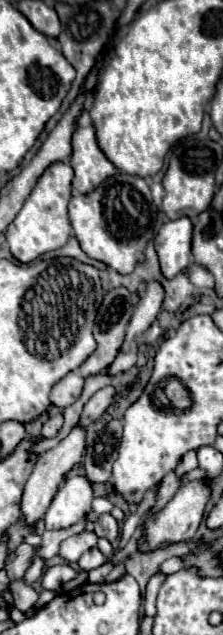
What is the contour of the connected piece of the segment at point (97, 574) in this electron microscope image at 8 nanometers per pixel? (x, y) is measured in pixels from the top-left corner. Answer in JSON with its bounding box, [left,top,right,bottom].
[88,558,114,584]

